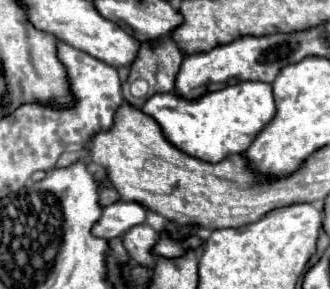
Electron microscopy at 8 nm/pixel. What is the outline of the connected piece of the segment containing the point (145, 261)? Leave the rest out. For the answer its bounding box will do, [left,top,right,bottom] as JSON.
[123,224,157,268]

